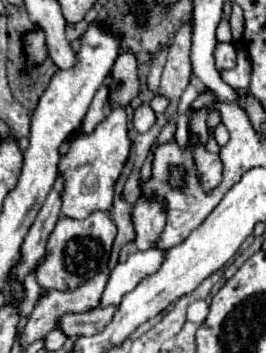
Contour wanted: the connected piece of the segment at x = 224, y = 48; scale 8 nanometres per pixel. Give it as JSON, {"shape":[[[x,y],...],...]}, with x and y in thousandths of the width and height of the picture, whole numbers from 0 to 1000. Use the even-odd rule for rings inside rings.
{"shape":[[[816,122],[808,184],[823,201],[876,195],[891,184],[891,150],[883,150],[883,133],[868,122]]]}

